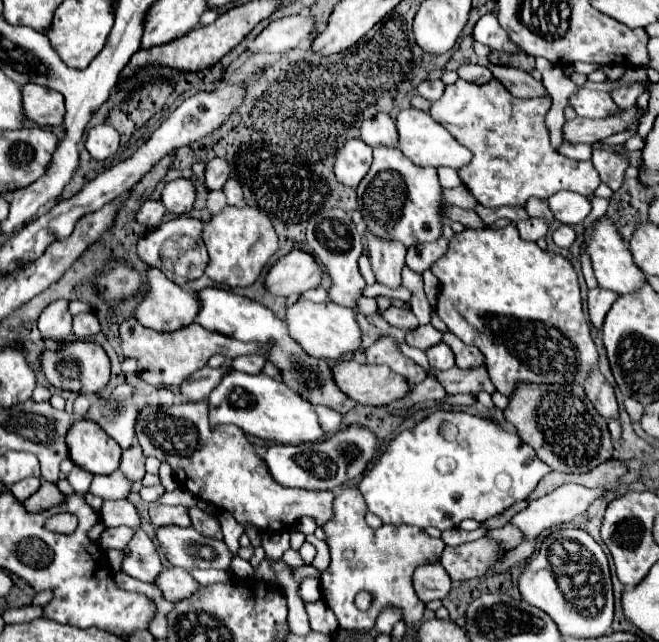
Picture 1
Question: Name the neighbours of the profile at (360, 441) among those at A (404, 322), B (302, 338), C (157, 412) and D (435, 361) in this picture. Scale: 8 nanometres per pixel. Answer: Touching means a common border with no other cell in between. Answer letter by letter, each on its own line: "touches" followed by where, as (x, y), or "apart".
A: apart
B: apart
C: touches (291, 487)
D: apart

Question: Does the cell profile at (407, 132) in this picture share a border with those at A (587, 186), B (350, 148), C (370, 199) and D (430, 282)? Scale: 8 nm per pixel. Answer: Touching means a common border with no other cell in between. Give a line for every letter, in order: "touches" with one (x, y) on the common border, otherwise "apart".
A: touches (455, 139)
B: apart
C: touches (412, 161)
D: apart

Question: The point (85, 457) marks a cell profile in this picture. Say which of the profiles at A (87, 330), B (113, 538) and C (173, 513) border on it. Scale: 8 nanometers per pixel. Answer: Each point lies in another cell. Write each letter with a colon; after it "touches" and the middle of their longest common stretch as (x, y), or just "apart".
A: apart
B: apart
C: apart

